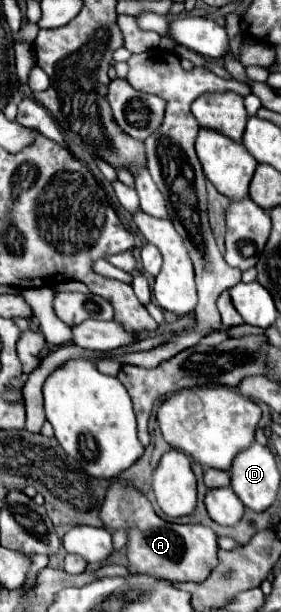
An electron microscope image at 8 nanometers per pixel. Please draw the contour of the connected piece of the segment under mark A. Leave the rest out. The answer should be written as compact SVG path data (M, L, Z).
M115 479L105 495L99 519L111 531L127 531L127 559L135 573L169 581L203 581L217 565L217 535L205 525L175 525L163 521L151 501L125 479Z

